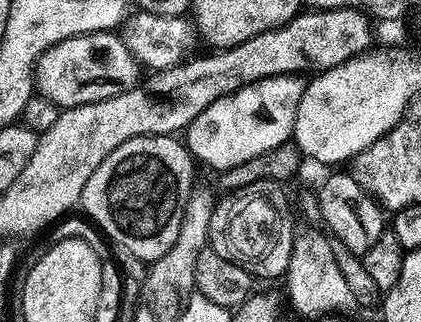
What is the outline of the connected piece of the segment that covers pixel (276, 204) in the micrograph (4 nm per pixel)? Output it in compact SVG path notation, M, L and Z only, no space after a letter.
M276 181L252 183L248 187L238 189L235 193L221 196L212 211L209 248L214 249L216 255L220 255L220 259L228 259L228 263L236 263L236 267L244 267L244 271L248 271L255 279L281 278L292 259L292 249L296 238L294 213L290 210L290 201L282 189L285 188Z

